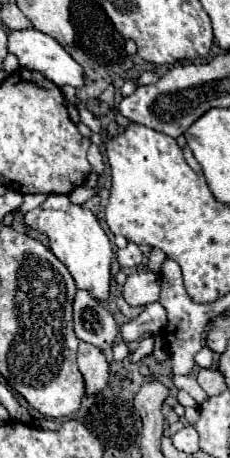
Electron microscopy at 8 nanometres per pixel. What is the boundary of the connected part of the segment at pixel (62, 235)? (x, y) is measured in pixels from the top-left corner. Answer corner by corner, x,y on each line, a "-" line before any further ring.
49,196
39,208
25,214
25,222
51,240
51,250
55,256
67,266
79,290
87,290
95,300
105,302
109,298
109,282
111,282
111,260
113,246
107,238
105,230
97,222
95,214
85,206
75,206
67,196

